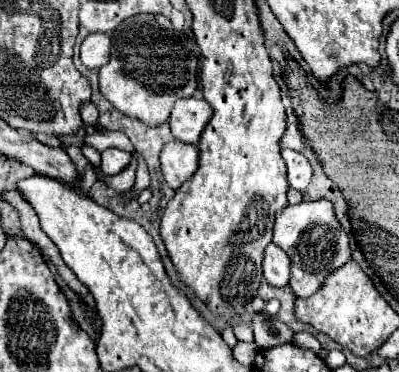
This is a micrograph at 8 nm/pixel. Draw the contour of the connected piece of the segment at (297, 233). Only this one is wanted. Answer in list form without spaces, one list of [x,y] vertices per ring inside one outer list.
[[[303,201],[299,205],[289,205],[283,213],[277,215],[273,229],[273,243],[281,247],[291,259],[291,289],[295,295],[309,297],[313,295],[323,279],[335,269],[343,267],[351,259],[349,237],[335,219],[331,201]]]

